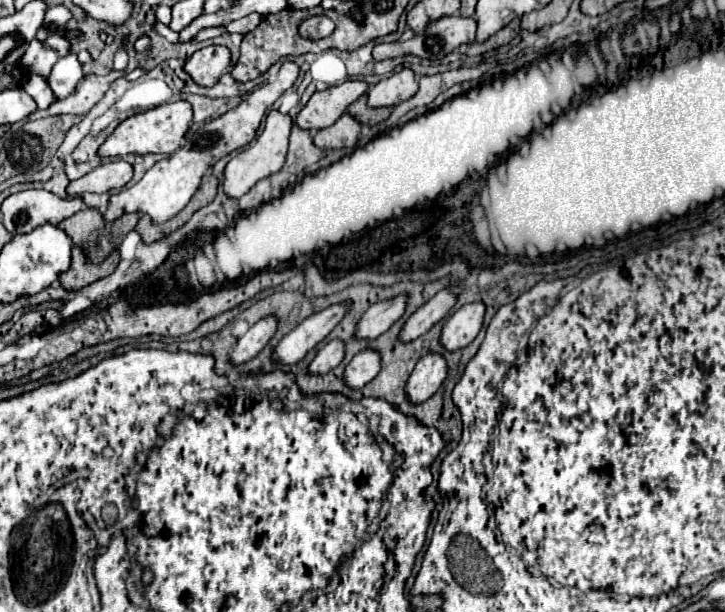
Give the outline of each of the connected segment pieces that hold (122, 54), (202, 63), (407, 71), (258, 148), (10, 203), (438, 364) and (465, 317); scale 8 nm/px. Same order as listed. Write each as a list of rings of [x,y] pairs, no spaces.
[[[127,43],[123,44],[122,47],[118,49],[114,57],[114,66],[113,68],[117,71],[125,71],[128,64],[128,54],[127,54]]]
[[[212,45],[196,51],[184,65],[184,71],[200,87],[210,87],[218,81],[222,73],[230,69],[230,51],[222,45]]]
[[[404,67],[370,89],[368,107],[394,107],[410,99],[416,91],[418,91],[418,81],[414,71],[410,67]]]
[[[270,111],[266,115],[266,123],[264,123],[264,131],[254,139],[254,143],[250,147],[246,147],[244,151],[240,151],[236,157],[232,157],[224,169],[224,193],[230,195],[232,199],[240,199],[246,191],[250,191],[260,179],[276,173],[282,169],[284,159],[286,159],[286,151],[288,151],[288,135],[290,135],[290,127],[292,127],[292,117],[290,115],[282,115],[278,111]]]
[[[28,189],[10,195],[2,203],[4,227],[12,235],[30,233],[34,227],[52,223],[58,225],[66,217],[84,209],[84,201],[80,197],[60,199],[44,189]]]
[[[428,353],[416,363],[406,383],[406,393],[412,403],[422,403],[438,391],[444,379],[446,379],[446,359],[438,353]]]
[[[468,303],[460,307],[442,329],[442,345],[448,351],[462,349],[474,341],[484,321],[484,303]]]

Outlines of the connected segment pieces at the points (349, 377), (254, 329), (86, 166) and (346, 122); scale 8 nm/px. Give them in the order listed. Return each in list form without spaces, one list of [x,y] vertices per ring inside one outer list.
[[[368,347],[368,349],[362,349],[348,365],[346,365],[346,371],[344,371],[344,381],[348,387],[352,389],[360,389],[364,387],[368,381],[372,381],[378,371],[380,371],[380,355],[376,349]]]
[[[266,317],[260,319],[258,323],[254,323],[246,335],[242,335],[234,347],[234,351],[230,353],[230,361],[232,363],[246,363],[252,357],[256,357],[264,345],[274,337],[278,329],[278,319],[276,317]]]
[[[72,163],[70,167],[66,167],[66,175],[68,175],[70,181],[80,179],[82,175],[86,175],[90,171],[92,171],[92,165],[90,163]]]
[[[344,113],[334,125],[320,129],[314,135],[314,145],[322,149],[342,149],[342,147],[354,147],[360,135],[360,123]]]

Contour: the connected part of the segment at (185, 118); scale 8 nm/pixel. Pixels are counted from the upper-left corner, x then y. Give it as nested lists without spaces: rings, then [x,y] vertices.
[[[176,101],[176,103],[164,103],[158,107],[152,107],[142,113],[134,113],[128,119],[124,119],[100,145],[98,155],[100,157],[120,157],[128,153],[146,155],[146,153],[174,153],[180,147],[180,141],[184,139],[188,127],[192,123],[192,107],[188,101]]]

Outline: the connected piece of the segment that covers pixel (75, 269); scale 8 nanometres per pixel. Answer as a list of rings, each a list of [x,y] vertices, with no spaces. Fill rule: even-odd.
[[[72,247],[72,265],[66,273],[60,275],[60,283],[66,291],[78,291],[102,277],[108,277],[116,269],[118,263],[120,263],[118,251],[114,251],[100,265],[94,265],[94,263],[86,261],[86,257],[82,255],[82,251],[78,247]]]

